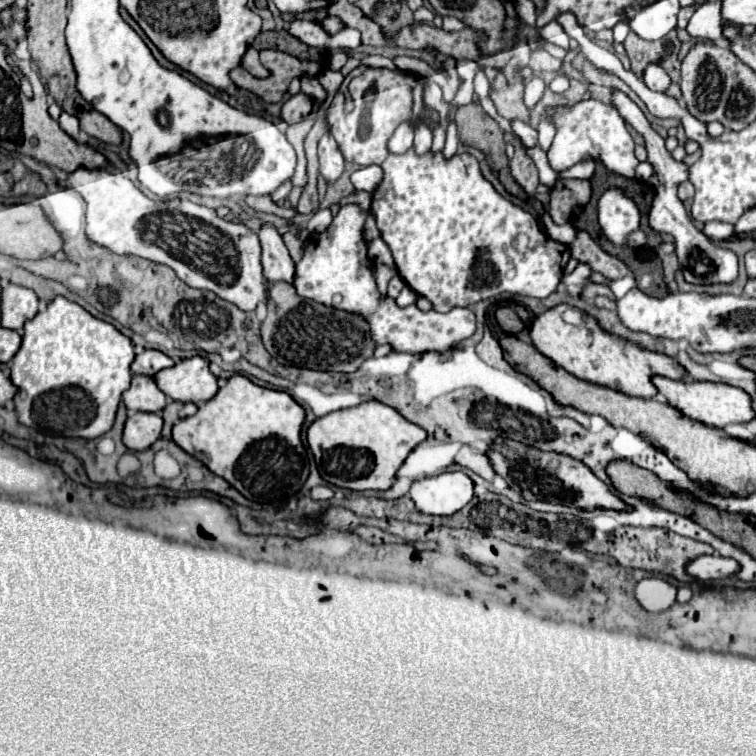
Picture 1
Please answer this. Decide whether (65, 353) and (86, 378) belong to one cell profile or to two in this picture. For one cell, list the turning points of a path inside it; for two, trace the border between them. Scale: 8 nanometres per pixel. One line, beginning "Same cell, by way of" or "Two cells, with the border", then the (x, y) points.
Same cell, by way of (74, 365)

